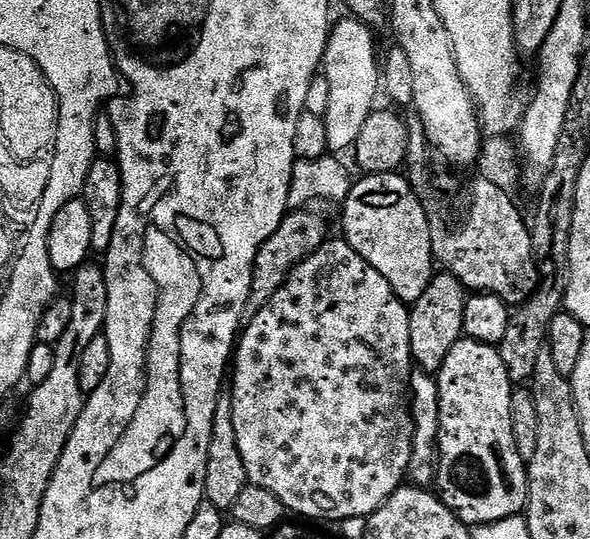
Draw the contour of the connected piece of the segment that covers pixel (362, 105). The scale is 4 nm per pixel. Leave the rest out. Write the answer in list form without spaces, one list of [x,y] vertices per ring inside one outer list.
[[[346,17],[334,24],[323,54],[321,74],[329,81],[329,109],[323,116],[325,133],[329,133],[328,152],[350,152],[365,121],[376,110],[375,98],[381,95],[381,59],[375,56],[376,32],[360,19]]]

